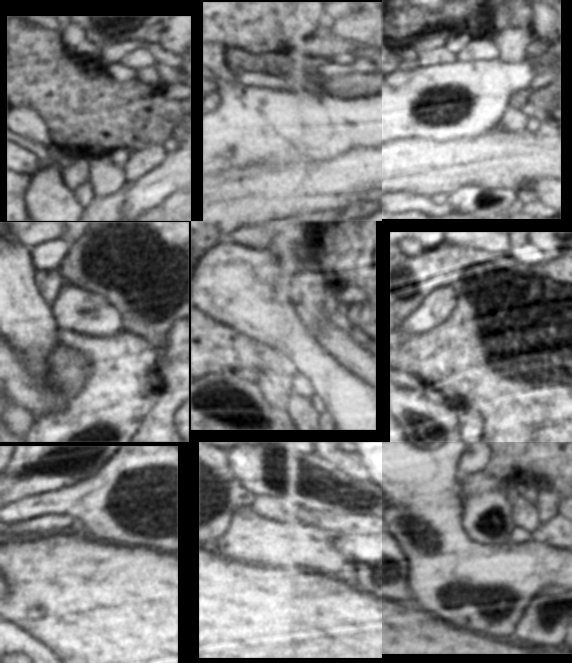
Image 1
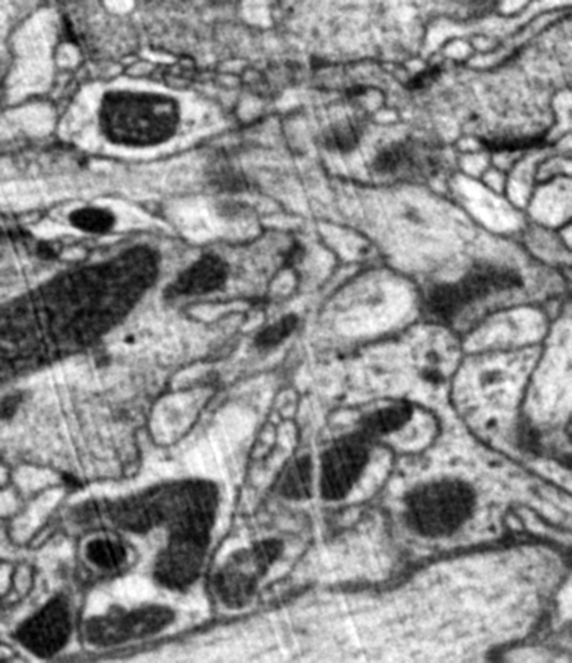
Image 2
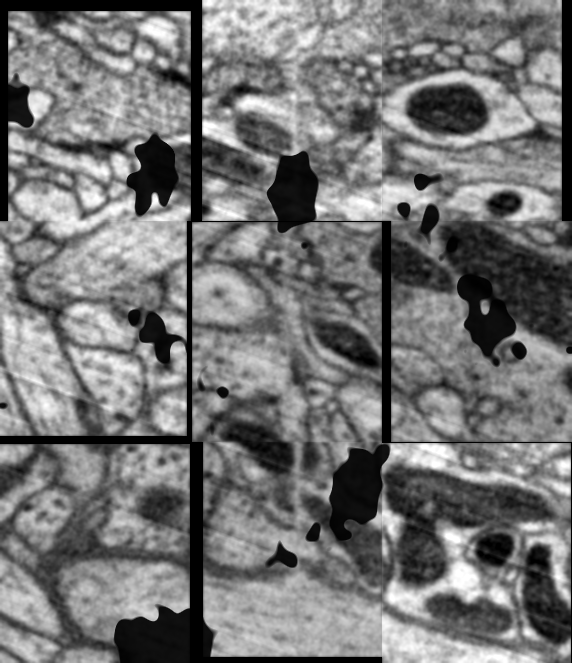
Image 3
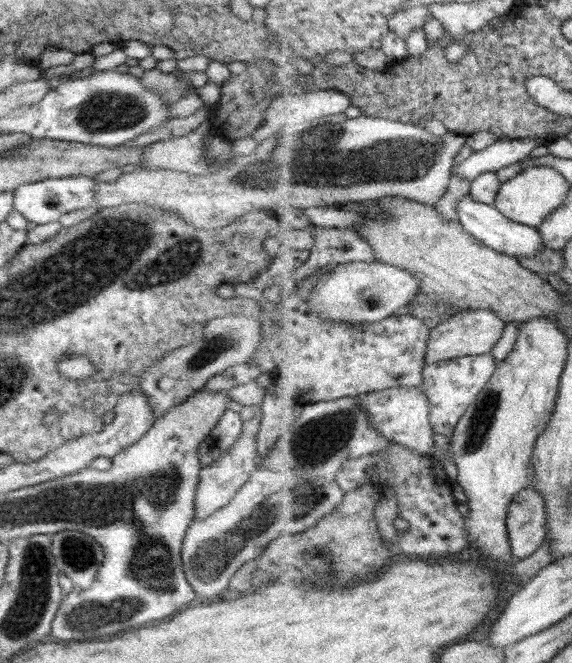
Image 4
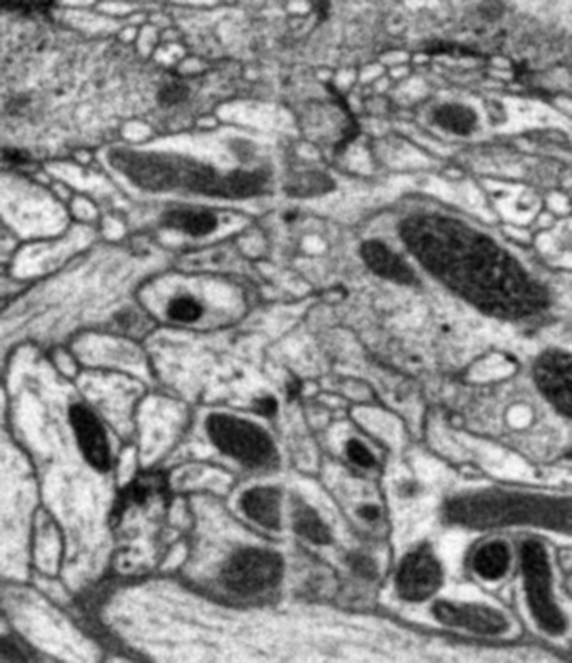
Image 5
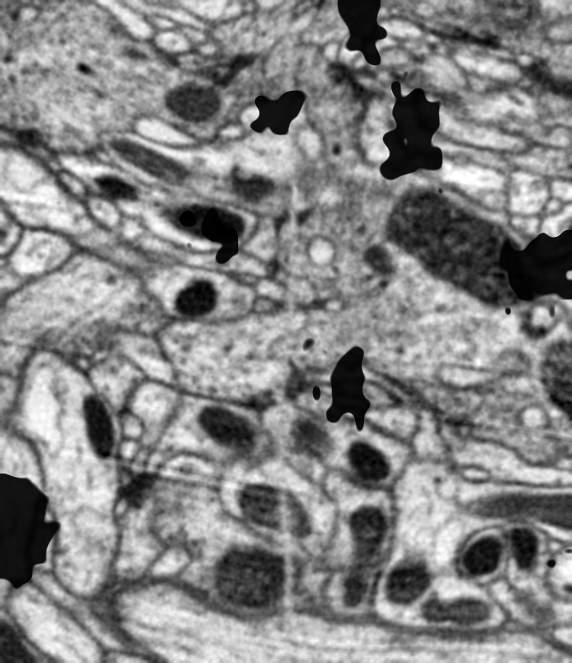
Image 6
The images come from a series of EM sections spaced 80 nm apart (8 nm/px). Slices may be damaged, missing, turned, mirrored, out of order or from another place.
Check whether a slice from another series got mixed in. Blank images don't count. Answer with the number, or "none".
none

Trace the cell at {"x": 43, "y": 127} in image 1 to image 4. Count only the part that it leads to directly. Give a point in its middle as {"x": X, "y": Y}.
{"x": 544, "y": 92}

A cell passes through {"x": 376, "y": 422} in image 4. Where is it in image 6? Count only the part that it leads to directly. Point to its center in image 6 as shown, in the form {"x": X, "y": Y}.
{"x": 154, "y": 406}

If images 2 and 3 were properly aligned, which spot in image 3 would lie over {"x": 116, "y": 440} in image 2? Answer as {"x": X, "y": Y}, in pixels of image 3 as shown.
{"x": 493, "y": 433}

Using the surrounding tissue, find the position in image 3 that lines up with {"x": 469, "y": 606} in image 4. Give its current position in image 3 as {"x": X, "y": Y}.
{"x": 101, "y": 608}

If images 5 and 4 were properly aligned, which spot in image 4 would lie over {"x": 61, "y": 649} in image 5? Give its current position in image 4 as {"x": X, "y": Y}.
{"x": 514, "y": 635}

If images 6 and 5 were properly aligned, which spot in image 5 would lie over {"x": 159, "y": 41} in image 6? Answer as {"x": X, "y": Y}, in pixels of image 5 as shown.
{"x": 144, "y": 35}

